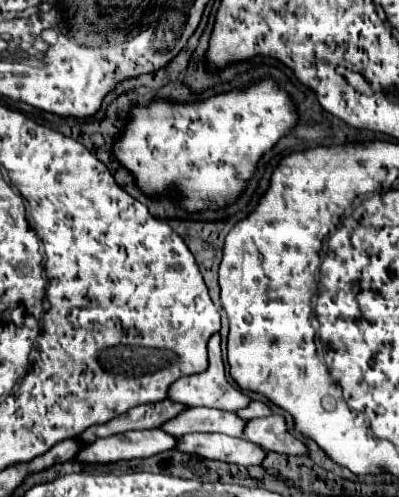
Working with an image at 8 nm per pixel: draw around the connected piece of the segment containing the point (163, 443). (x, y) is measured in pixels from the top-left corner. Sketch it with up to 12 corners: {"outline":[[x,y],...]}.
{"outline":[[160,429],[88,443],[76,461],[118,463],[174,449]]}

